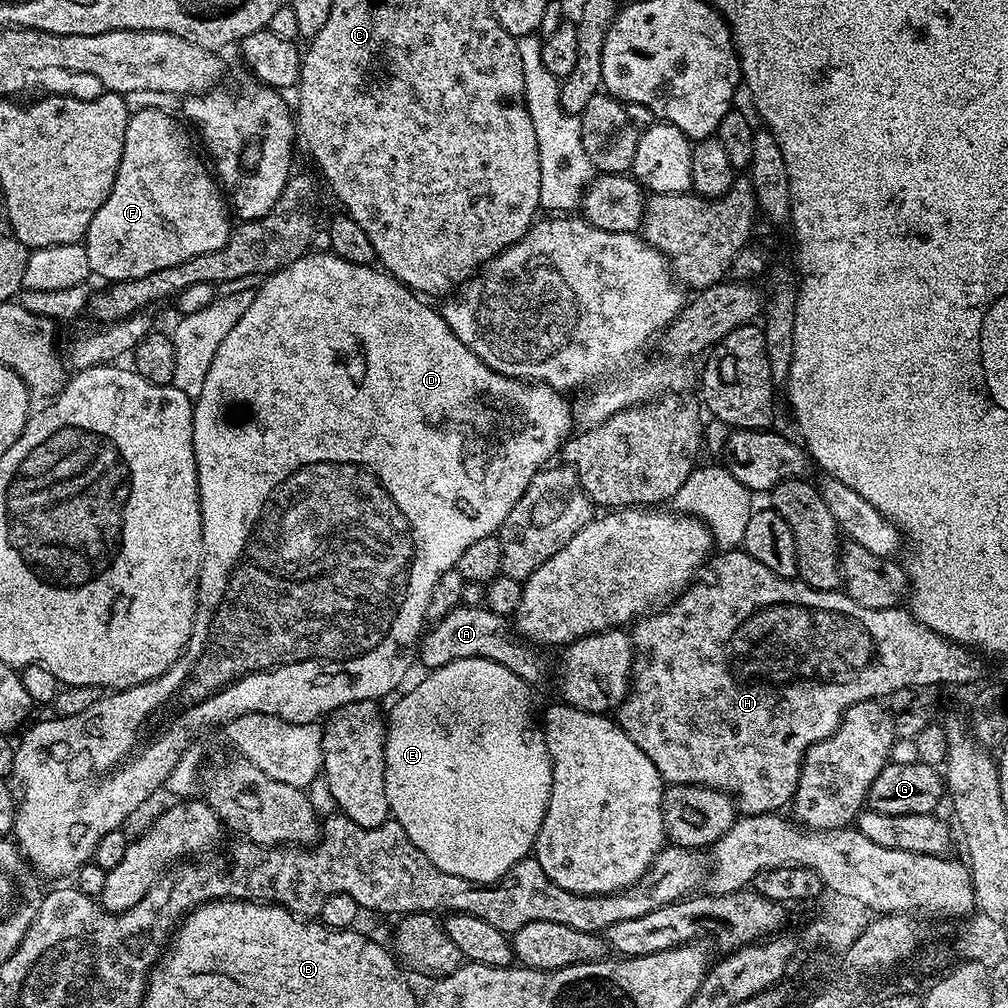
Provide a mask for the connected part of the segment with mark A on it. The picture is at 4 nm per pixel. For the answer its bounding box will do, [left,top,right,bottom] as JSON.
[418,606,544,686]

